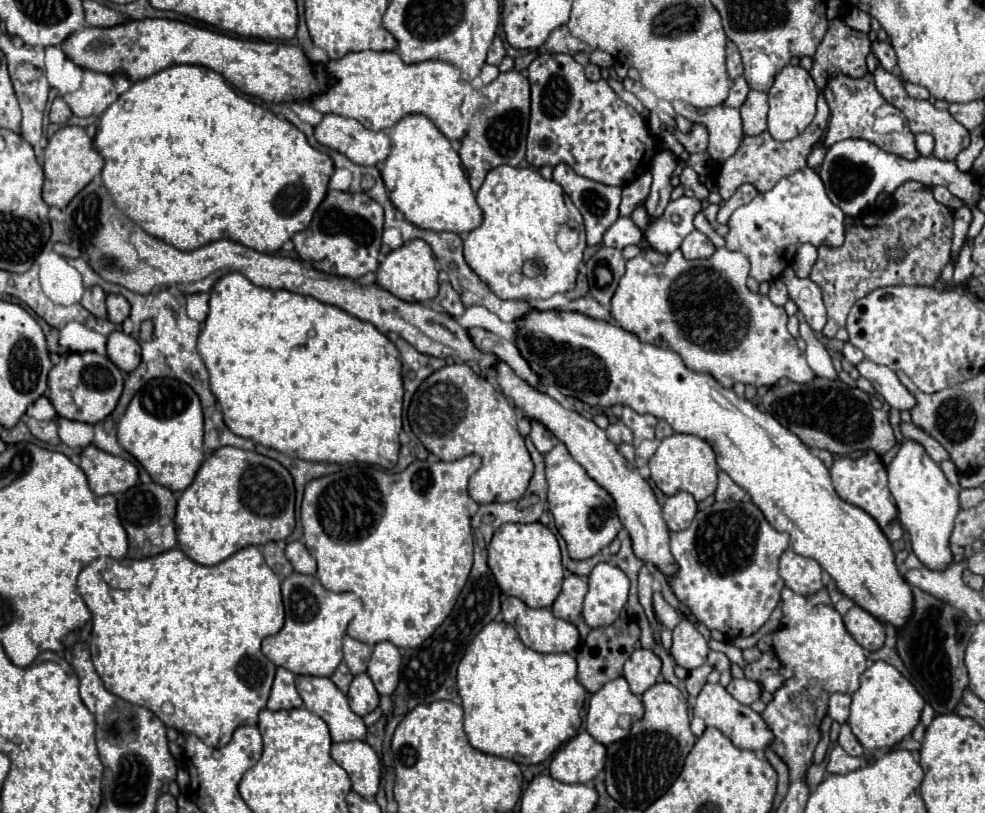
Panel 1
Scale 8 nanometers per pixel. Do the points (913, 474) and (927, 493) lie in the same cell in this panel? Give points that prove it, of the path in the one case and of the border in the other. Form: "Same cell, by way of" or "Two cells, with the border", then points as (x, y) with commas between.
Same cell, by way of (918, 483)

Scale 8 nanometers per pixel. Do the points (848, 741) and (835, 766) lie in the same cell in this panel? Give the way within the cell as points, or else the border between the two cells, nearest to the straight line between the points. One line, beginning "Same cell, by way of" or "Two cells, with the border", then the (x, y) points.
Two cells, with the border (837, 745), (840, 745), (848, 754), (850, 754), (850, 756), (864, 757)

